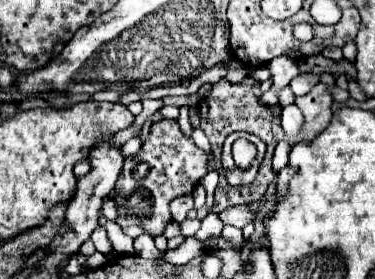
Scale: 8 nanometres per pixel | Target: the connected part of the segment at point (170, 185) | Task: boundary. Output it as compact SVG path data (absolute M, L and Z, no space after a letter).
M176 120L154 122L142 148L124 160L120 178L114 186L114 202L118 208L116 224L122 228L134 224L142 226L150 236L162 234L166 224L172 220L168 204L176 196L190 194L208 174L206 158L208 156L180 132Z

